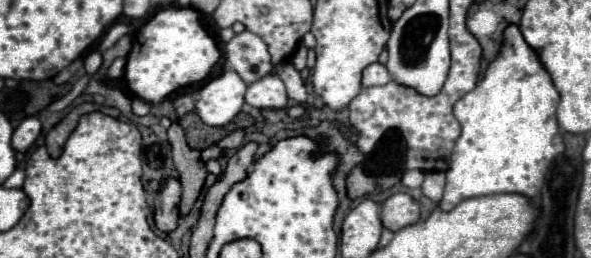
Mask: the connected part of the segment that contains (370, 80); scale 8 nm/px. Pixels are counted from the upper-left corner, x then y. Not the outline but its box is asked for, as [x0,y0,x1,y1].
[363,63,391,87]

